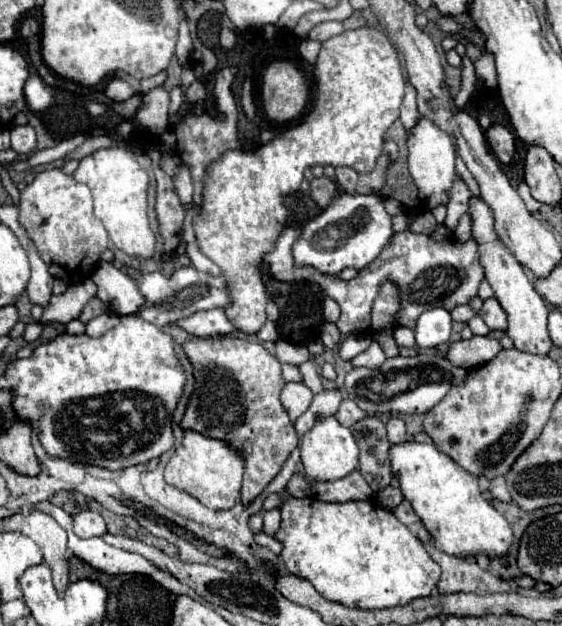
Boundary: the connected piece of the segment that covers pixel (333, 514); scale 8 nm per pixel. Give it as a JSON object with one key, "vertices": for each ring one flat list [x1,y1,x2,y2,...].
{"vertices":[[286,498,280,504,282,522,274,538,282,542,282,560,286,570,306,578,332,602,350,608,390,608,404,606,416,598,430,596,440,578,440,566,428,556,422,542,386,508,374,502,322,502,318,498]]}

